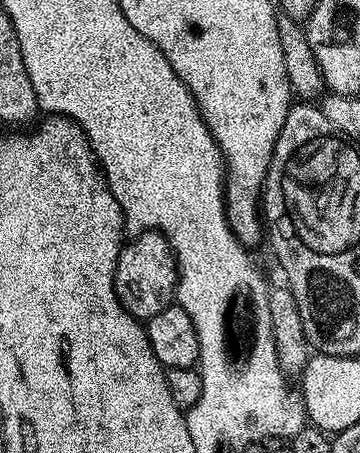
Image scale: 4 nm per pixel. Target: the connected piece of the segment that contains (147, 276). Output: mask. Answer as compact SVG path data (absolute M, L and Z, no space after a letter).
M144 231L128 242L121 246L116 262L116 300L134 318L147 321L158 317L162 309L173 306L176 297L176 255L161 231Z

